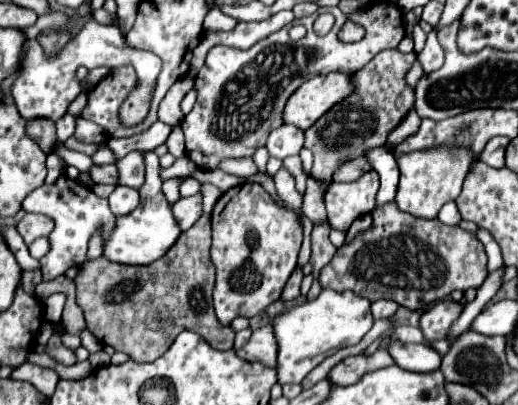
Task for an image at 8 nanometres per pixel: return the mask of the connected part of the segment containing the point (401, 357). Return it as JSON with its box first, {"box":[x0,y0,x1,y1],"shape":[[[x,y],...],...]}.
{"box":[389,341,441,373],"shape":[[[393,341],[389,345],[389,353],[401,369],[415,371],[415,373],[431,373],[441,367],[441,355],[427,343],[421,345],[407,345]]]}

